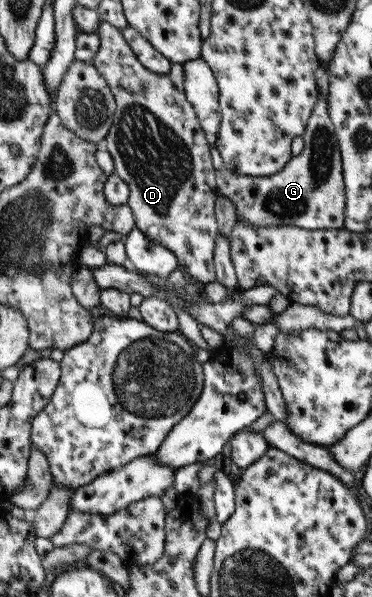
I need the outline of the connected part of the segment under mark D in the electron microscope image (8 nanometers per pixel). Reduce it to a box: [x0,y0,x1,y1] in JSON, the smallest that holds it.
[91,19,218,284]

